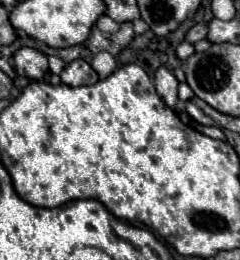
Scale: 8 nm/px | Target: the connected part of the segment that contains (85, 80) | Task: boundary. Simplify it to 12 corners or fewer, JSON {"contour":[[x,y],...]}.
{"contour":[[79,58],[63,68],[67,86],[95,84],[99,74]]}

